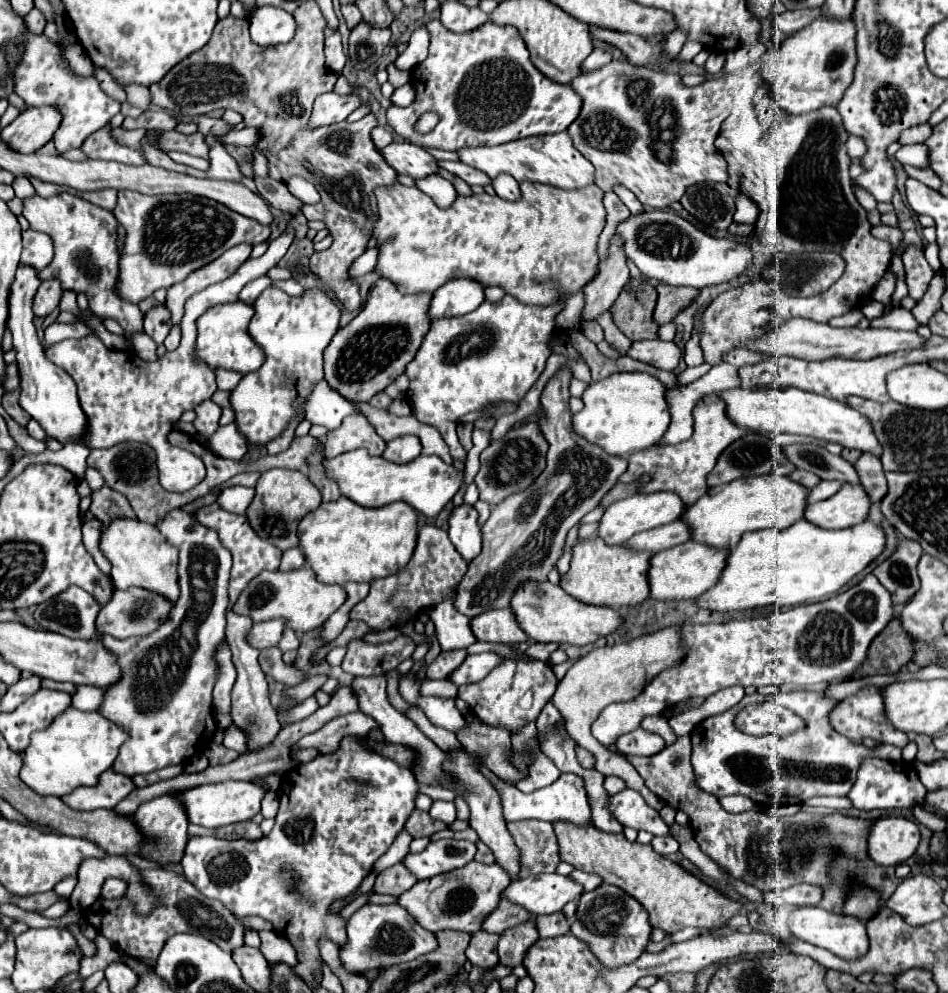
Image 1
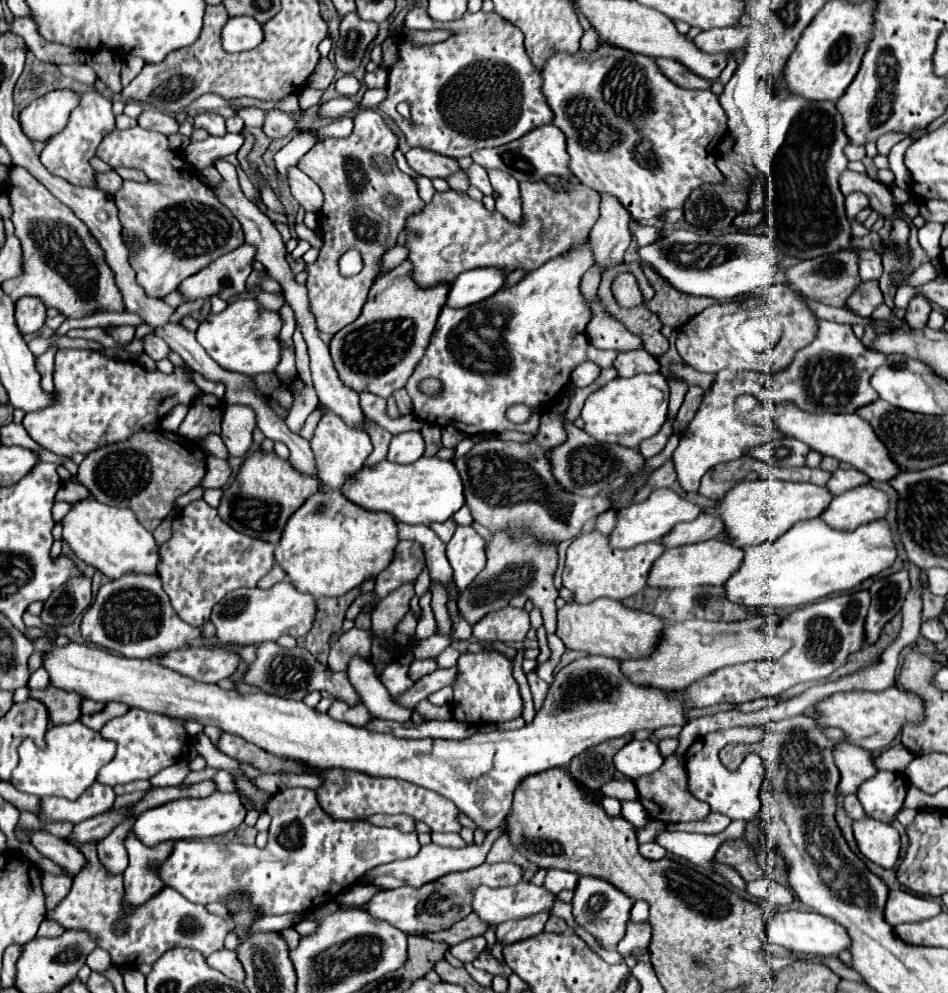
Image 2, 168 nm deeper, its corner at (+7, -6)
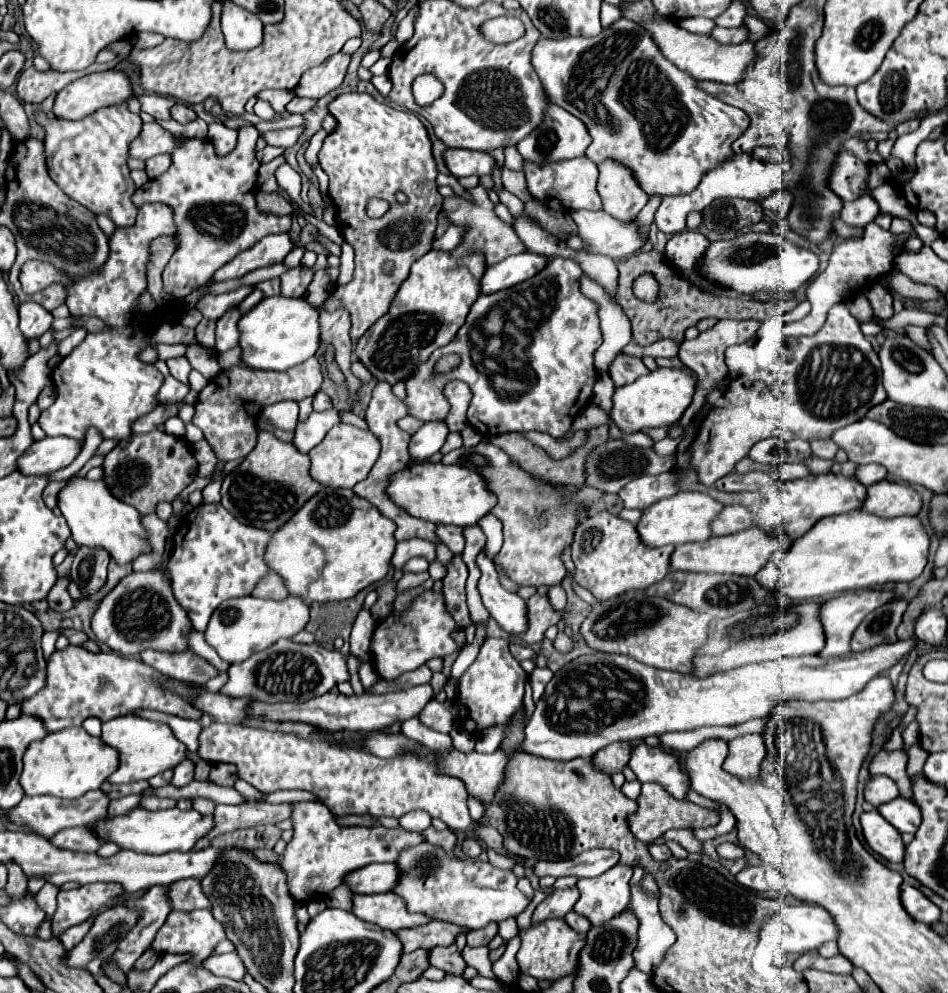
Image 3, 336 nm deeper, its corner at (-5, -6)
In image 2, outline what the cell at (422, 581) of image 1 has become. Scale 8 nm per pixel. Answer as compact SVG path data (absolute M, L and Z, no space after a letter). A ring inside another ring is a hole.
M402 540L396 546L396 556L394 556L392 564L376 578L374 602L362 606L362 612L370 614L378 606L378 602L382 598L386 598L390 592L394 592L396 588L400 588L406 582L416 582L416 578L420 576L424 566L426 566L426 558L424 558L422 546L412 540Z

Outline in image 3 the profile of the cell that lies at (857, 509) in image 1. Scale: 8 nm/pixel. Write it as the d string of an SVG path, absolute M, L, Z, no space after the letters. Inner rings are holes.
M882 480L880 484L872 484L868 488L868 498L862 506L862 510L884 518L918 514L920 508L920 494L912 490L908 484L896 480Z

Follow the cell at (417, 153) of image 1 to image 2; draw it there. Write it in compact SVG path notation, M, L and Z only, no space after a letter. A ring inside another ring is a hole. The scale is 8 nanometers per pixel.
M410 148L404 156L406 156L412 170L416 170L420 176L426 176L430 180L448 178L450 174L460 170L456 160L448 160L446 156L440 156L436 152L428 152L424 148Z

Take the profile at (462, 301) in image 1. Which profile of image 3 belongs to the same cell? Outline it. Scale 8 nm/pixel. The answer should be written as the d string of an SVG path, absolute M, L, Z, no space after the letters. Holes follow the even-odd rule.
M522 252L494 266L488 266L482 276L482 294L492 294L504 288L512 288L518 282L536 276L546 264L548 264L546 256L534 252Z

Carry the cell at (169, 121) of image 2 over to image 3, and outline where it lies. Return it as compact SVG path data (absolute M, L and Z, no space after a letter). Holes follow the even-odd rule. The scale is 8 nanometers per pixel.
M178 102L178 104L172 108L172 118L174 118L176 122L180 122L180 124L188 124L188 122L196 120L198 114L192 110L192 106Z

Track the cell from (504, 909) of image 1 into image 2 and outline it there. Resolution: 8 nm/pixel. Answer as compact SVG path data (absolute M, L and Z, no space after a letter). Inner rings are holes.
M470 914L466 916L464 920L460 920L458 924L454 924L452 928L444 930L444 932L436 932L436 934L426 934L430 940L444 940L448 942L450 946L454 944L460 944L462 940L468 940L468 938L476 938L476 936L484 936L486 930L488 930L488 922L480 920L478 916Z

